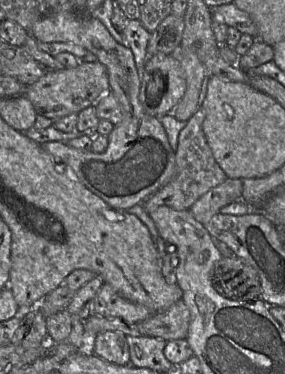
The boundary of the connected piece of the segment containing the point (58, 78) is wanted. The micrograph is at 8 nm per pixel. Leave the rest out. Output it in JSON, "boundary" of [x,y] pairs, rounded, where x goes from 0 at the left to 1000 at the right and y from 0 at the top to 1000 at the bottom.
{"boundary":[[[337,163],[161,193],[123,222],[95,230],[84,257],[109,270],[133,307],[196,321],[246,305],[274,305],[305,286],[330,286],[337,270],[375,246],[386,246],[375,187],[358,168]]]}

